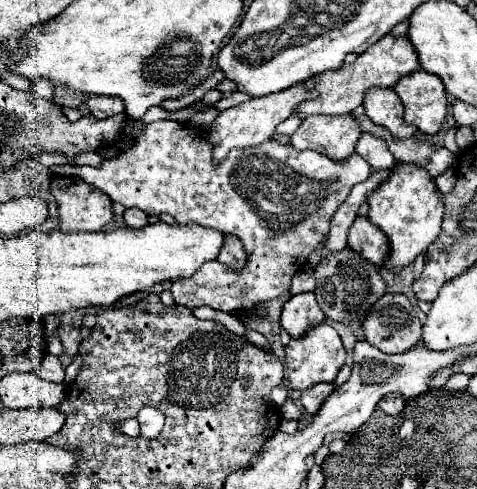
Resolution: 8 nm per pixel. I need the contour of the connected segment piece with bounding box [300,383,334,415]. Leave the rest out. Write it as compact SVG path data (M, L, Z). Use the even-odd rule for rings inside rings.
M320 383L308 391L302 391L302 397L300 397L300 403L302 407L310 413L310 415L316 415L320 405L324 403L324 399L334 391L334 385L332 383Z

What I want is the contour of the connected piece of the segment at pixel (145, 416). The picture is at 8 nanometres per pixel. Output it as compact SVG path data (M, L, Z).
M154 407L140 409L138 421L140 421L140 435L146 439L158 437L160 429L164 427L164 415L158 413L158 409L154 409Z

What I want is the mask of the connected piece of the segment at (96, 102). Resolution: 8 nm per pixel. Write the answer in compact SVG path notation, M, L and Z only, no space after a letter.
M90 97L86 105L96 119L106 119L124 111L124 101L118 97Z

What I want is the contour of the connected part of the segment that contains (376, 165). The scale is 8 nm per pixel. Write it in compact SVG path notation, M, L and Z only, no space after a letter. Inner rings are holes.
M362 133L356 145L356 153L360 157L364 157L372 169L392 169L394 167L394 157L388 149L388 145L384 145L384 139L372 135L372 133Z

